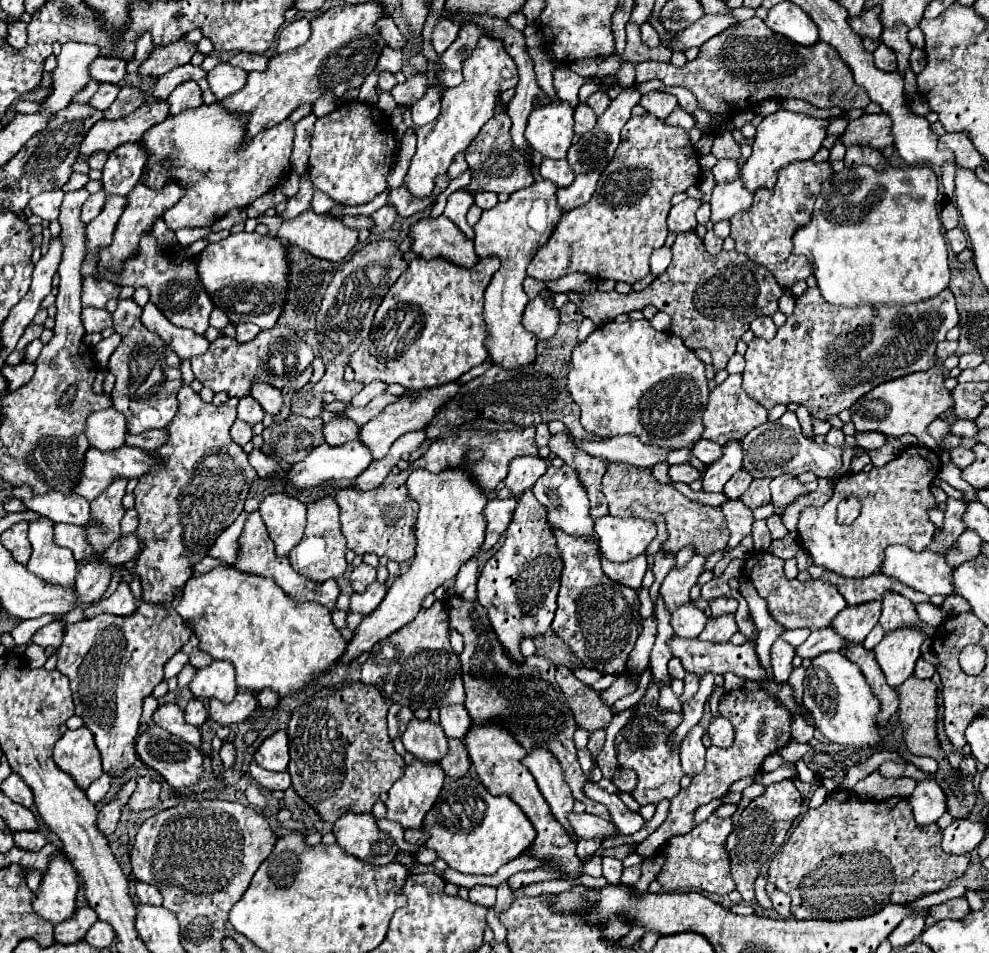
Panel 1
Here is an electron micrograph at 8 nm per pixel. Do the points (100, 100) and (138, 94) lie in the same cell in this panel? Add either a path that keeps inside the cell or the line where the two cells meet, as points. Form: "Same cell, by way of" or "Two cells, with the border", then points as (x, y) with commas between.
Two cells, with the border (104, 111), (108, 110), (108, 108), (112, 105), (112, 102), (116, 100), (118, 94), (120, 93), (121, 87)

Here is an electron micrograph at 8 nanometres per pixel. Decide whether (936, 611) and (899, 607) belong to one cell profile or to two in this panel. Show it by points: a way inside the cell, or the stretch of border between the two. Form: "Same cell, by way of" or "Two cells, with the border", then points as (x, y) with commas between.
Two cells, with the border (916, 605), (916, 611), (919, 620), (935, 629)

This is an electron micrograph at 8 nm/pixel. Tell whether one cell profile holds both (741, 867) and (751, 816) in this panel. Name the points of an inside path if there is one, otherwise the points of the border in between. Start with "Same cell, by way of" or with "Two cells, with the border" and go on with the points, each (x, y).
Same cell, by way of (743, 842)

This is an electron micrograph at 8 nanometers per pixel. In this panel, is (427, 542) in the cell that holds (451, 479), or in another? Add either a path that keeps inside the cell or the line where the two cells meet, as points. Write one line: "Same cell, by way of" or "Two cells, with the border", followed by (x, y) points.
Same cell, by way of (436, 510)

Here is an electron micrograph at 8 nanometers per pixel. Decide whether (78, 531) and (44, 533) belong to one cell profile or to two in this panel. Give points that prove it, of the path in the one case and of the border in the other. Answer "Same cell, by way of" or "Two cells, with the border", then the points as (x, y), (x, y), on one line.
Two cells, with the border (55, 523), (54, 540), (56, 541), (56, 544), (64, 548), (69, 548), (72, 551), (74, 560), (76, 560), (76, 562), (80, 564)

